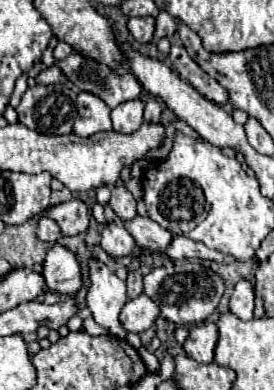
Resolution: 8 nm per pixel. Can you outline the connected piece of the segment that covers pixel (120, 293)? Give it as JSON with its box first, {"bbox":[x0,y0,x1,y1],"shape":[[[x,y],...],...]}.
{"bbox":[86,262,128,340],"shape":[[[90,262],[90,288],[86,296],[86,306],[92,312],[96,324],[100,324],[110,336],[122,340],[128,332],[118,316],[126,300],[126,282],[120,280],[104,262]]]}

